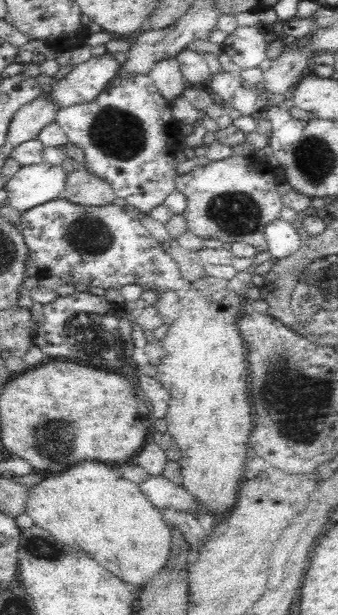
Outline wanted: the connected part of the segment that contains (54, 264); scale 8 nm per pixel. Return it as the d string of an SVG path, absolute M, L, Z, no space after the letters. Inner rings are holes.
M62 198L44 202L25 210L20 217L22 232L29 250L29 256L50 276L58 276L66 284L86 284L88 287L102 289L120 289L127 284L139 284L144 289L165 292L181 292L190 287L182 275L176 261L164 250L162 244L142 225L138 211L126 212L124 207L114 203L106 206L82 206Z

